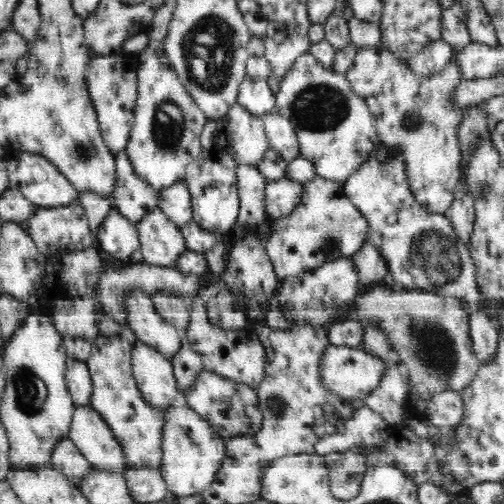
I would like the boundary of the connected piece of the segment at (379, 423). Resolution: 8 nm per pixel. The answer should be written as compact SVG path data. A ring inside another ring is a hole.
M364 404L350 417L344 416L340 426L341 434L328 434L319 438L314 445L315 453L325 457L330 453L348 450L356 444L362 444L366 448L380 446L388 438L391 428L380 413Z

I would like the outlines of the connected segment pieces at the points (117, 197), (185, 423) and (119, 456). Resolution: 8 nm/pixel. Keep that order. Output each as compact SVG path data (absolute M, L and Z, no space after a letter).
M126 149L115 156L116 182L111 201L124 219L136 224L159 208L158 193L135 174L127 158Z
M191 408L165 410L161 436L162 460L159 469L172 496L192 496L209 487L226 456L225 439L213 431L211 424Z
M91 406L75 407L68 437L88 459L93 469L122 474L128 470L123 448L115 440L105 420Z

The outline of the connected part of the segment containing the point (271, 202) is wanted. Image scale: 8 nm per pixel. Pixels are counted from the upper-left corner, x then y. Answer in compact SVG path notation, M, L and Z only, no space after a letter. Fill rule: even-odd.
M284 178L265 184L265 207L270 220L284 218L294 212L303 192L303 185Z

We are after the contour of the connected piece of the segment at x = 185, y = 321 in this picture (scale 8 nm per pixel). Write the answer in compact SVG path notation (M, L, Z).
M162 291L155 292L151 299L156 314L161 316L165 322L179 329L181 333L188 328L191 316L186 311L185 303L181 298L173 295L172 292Z

